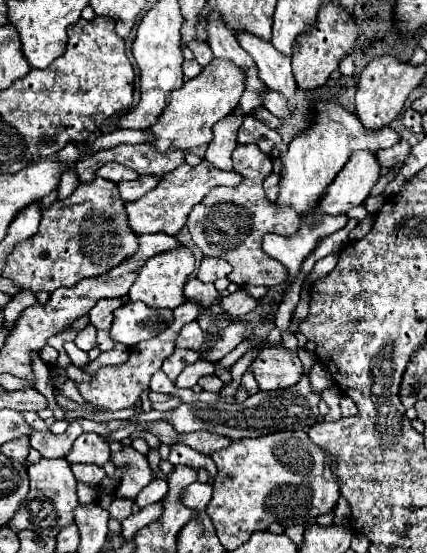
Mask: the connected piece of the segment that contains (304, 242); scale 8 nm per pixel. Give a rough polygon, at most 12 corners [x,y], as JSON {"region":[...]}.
{"region":[[347,216],[301,224],[291,238],[265,236],[265,254],[287,266],[289,282],[321,238],[341,230]]}

